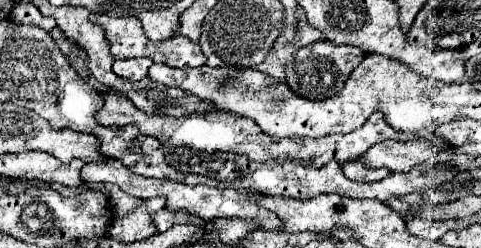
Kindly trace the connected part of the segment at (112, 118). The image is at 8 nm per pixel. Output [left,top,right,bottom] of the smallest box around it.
[96,91,416,167]

